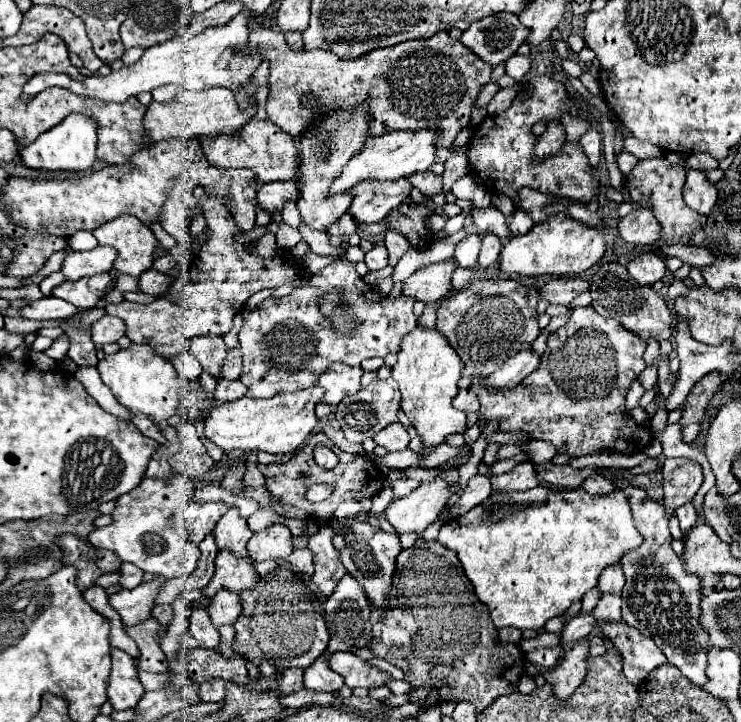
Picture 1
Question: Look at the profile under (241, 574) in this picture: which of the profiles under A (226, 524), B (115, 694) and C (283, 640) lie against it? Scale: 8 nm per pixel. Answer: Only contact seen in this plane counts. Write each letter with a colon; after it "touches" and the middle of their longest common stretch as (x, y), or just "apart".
A: touches (232, 553)
B: apart
C: touches (250, 587)

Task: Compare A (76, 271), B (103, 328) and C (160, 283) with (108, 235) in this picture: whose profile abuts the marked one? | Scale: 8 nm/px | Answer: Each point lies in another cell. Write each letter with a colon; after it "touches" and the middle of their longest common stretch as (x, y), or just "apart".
A: touches (114, 250)
B: apart
C: touches (145, 271)

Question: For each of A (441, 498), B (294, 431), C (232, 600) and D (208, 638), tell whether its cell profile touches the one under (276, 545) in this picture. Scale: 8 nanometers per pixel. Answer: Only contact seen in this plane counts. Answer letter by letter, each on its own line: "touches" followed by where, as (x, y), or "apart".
A: apart
B: apart
C: apart
D: apart

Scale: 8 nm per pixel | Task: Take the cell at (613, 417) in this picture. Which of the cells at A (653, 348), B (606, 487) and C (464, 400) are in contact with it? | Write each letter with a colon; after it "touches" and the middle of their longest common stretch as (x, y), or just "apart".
A: touches (643, 354)
B: apart
C: touches (477, 398)

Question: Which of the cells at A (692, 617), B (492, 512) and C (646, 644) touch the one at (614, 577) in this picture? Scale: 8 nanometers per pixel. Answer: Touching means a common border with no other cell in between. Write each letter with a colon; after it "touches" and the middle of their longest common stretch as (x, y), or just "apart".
A: touches (624, 575)
B: touches (603, 569)
C: apart

